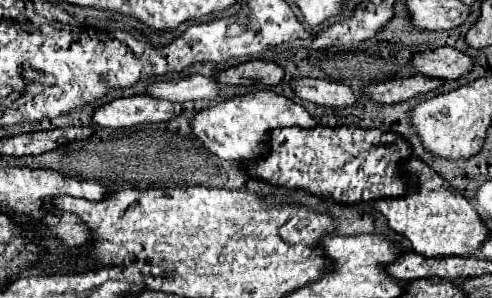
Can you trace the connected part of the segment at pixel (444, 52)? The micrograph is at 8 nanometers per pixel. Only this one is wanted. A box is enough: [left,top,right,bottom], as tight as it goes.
[414,46,476,80]

